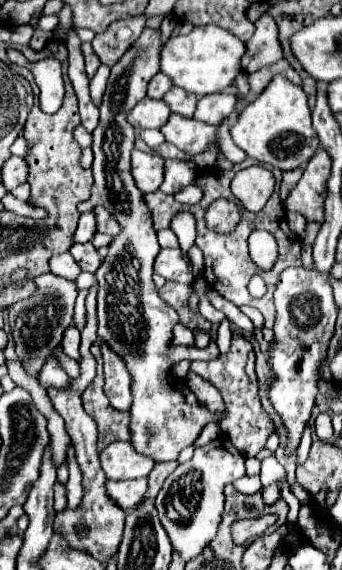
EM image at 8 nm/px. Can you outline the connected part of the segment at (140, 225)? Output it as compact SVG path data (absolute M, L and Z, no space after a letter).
M145 27L143 33L137 37L137 41L127 49L127 53L111 67L111 75L107 81L107 91L101 103L101 121L97 129L93 131L93 191L91 191L91 203L101 203L121 225L121 233L113 237L109 243L109 251L105 259L101 261L101 267L97 269L97 281L99 281L99 293L97 293L97 335L103 339L105 345L109 345L119 357L123 357L127 371L131 373L133 381L133 405L131 405L131 421L129 421L129 431L131 431L131 445L135 447L137 453L151 457L155 463L161 461L175 461L181 449L193 445L201 429L209 421L217 421L217 415L207 411L197 397L191 393L191 389L185 385L185 381L179 381L173 373L171 367L175 363L183 360L211 361L220 356L219 348L214 340L211 340L205 349L196 346L176 346L171 345L173 341L173 327L177 325L177 313L167 305L161 303L161 297L157 295L157 287L151 279L153 275L153 261L159 253L159 243L157 235L153 229L153 223L149 219L149 209L145 207L143 193L135 187L133 175L131 175L131 151L135 143L135 129L127 123L125 115L129 113L129 107L139 103L145 97L149 79L159 73L159 51L161 51L161 29L151 29Z

